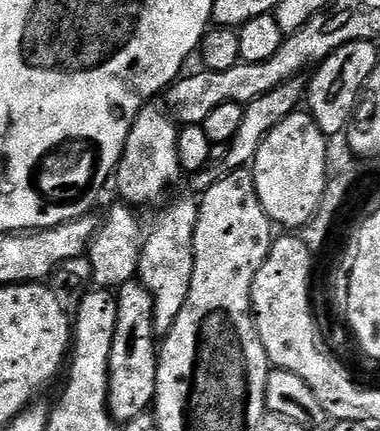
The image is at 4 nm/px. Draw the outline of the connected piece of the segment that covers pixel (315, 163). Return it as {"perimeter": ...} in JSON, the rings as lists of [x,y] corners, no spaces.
{"perimeter":[[[294,112],[266,136],[263,144],[259,144],[259,152],[251,163],[251,173],[259,204],[263,204],[263,212],[267,212],[269,221],[278,227],[302,228],[316,216],[331,174],[329,146],[325,142],[328,142],[327,136],[312,114]]]}

